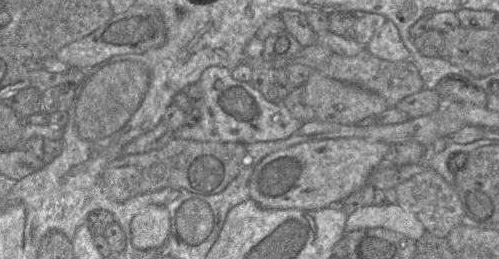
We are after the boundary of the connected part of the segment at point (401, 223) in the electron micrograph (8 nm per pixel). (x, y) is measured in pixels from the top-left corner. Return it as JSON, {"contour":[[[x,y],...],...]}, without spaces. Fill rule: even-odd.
{"contour":[[[398,204],[370,205],[355,210],[348,216],[345,233],[365,228],[386,228],[417,241],[426,229],[410,212]]]}

